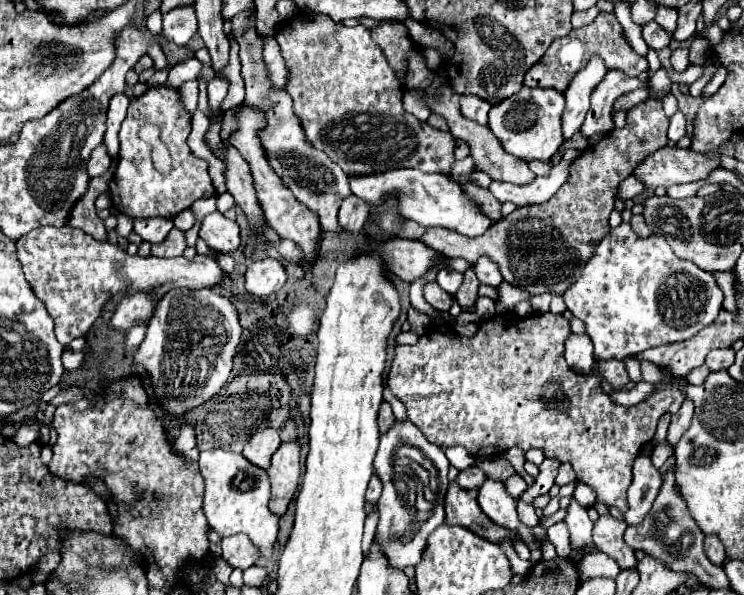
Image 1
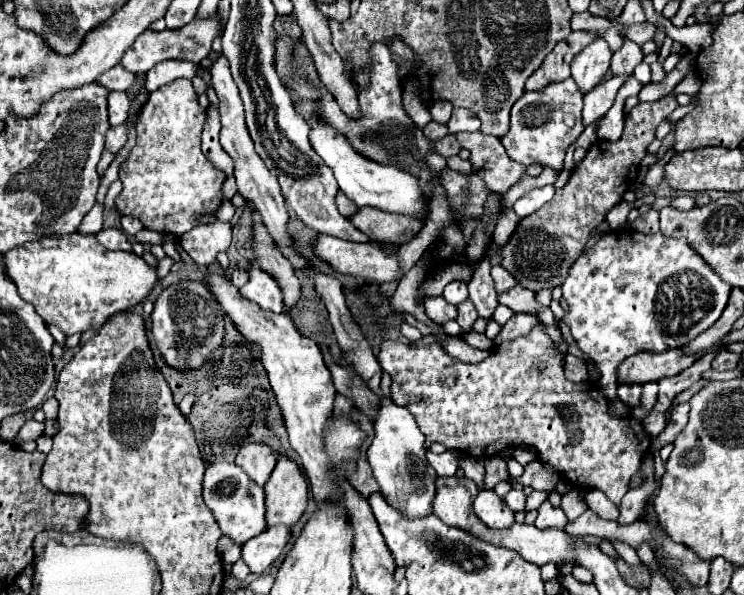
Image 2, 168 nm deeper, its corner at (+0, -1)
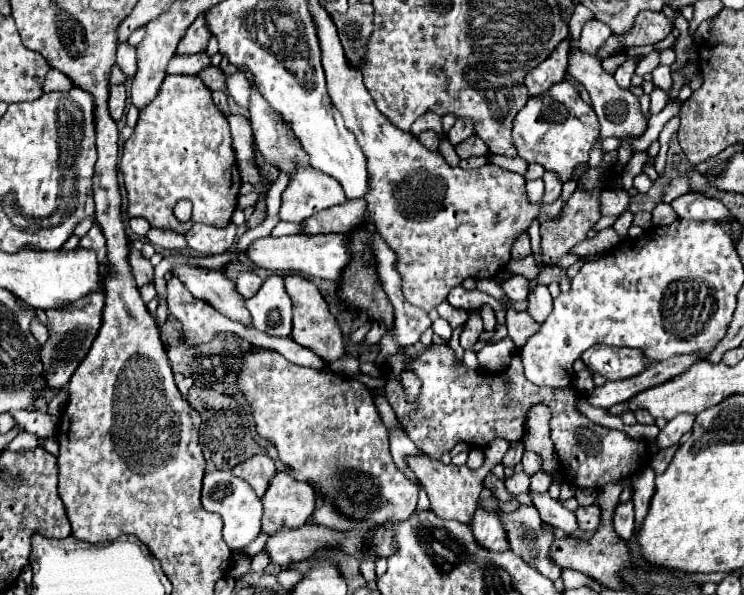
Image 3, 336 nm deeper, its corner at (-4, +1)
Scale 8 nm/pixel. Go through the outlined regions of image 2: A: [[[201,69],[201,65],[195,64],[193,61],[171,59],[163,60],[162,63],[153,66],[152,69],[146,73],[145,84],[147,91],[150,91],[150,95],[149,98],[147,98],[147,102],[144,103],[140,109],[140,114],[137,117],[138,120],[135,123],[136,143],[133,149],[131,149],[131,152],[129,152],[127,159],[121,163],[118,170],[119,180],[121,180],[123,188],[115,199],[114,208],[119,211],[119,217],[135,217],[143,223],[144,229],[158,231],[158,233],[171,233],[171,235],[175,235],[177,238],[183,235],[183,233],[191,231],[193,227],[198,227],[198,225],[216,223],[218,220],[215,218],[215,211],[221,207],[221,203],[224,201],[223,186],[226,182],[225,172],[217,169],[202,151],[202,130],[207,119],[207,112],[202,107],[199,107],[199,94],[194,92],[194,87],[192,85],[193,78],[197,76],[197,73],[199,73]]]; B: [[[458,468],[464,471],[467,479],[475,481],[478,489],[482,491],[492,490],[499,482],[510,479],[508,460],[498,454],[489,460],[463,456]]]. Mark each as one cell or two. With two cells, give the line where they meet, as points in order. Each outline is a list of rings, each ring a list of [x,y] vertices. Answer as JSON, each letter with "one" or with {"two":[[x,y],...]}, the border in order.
{"A":{"two":[[191,80],[186,77],[174,78],[150,92]]},"B":{"two":[[486,460],[483,477],[486,489]]}}

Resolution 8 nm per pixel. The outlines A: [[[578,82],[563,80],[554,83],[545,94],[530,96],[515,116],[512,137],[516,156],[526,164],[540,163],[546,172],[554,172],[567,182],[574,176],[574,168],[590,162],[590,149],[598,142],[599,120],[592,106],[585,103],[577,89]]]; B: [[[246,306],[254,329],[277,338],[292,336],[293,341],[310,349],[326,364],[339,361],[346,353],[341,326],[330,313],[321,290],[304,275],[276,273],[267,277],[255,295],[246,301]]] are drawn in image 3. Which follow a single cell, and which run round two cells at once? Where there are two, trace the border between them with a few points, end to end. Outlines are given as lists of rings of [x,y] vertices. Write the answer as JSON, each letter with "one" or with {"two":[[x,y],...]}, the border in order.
{"A":"one","B":{"two":[[282,275],[281,278],[285,292],[291,301],[292,335]]}}

